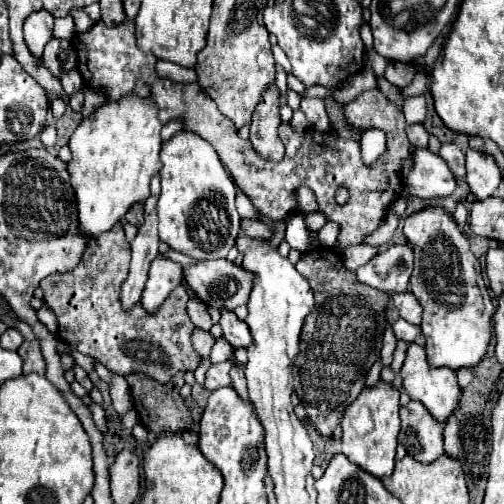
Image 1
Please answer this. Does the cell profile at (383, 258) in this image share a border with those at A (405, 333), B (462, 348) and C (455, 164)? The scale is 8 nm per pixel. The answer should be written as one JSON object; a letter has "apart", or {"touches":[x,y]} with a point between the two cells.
{"A":"apart","B":{"touches":[413,264]},"C":"apart"}

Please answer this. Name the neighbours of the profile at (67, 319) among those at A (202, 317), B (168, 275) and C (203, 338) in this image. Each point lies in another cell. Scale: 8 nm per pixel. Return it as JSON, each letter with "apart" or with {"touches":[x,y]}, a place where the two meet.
{"A":{"touches":[187,313]},"B":{"touches":[161,303]},"C":{"touches":[192,344]}}

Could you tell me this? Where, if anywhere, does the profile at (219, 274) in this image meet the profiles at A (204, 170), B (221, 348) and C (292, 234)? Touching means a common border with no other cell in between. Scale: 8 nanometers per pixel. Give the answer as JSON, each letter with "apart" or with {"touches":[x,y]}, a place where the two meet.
{"A":{"touches":[212,258]},"B":"apart","C":"apart"}

